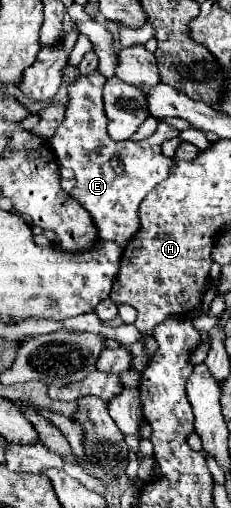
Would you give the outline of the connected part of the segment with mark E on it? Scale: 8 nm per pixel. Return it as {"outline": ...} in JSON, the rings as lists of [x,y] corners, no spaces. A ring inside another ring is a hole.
{"outline":[[[93,72],[89,76],[79,76],[69,86],[67,116],[61,128],[51,138],[51,148],[57,162],[75,172],[77,184],[71,190],[71,196],[79,200],[79,204],[83,204],[87,212],[91,212],[91,218],[99,228],[99,236],[125,248],[139,232],[139,218],[135,218],[139,202],[155,188],[155,184],[165,180],[175,166],[175,160],[161,152],[162,144],[165,140],[178,137],[180,131],[167,122],[159,122],[155,133],[144,140],[113,142],[105,128],[105,112],[101,98],[103,84],[105,78],[99,72]],[[113,154],[119,154],[125,166],[123,176],[117,176],[109,164]]]}

